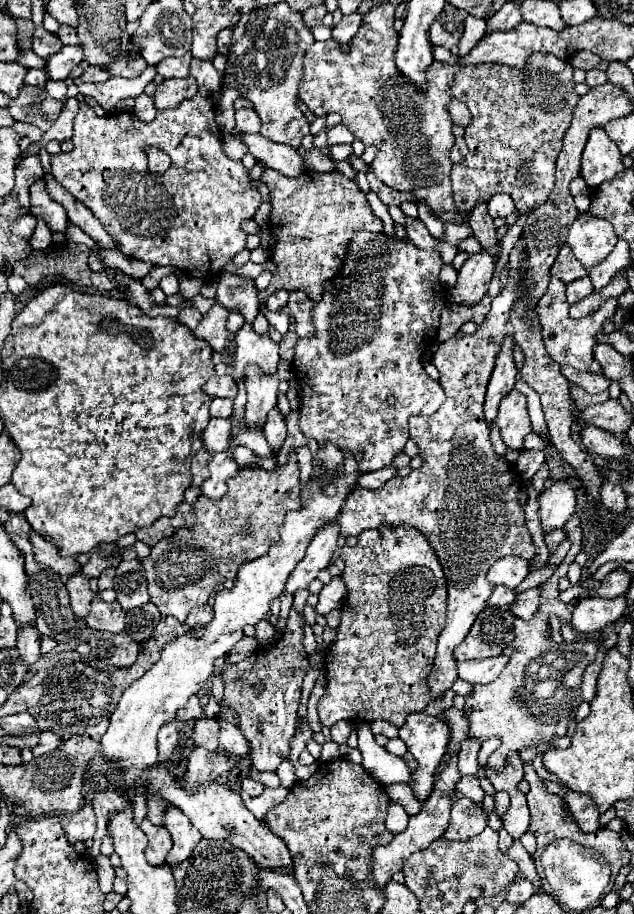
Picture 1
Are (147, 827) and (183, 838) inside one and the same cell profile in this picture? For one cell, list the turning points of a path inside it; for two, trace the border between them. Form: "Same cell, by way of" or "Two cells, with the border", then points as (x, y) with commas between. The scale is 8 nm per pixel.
Two cells, with the border (162, 825), (169, 832), (169, 835), (172, 837), (173, 840), (172, 849), (170, 850), (170, 852), (168, 852), (168, 855), (166, 856), (165, 866)

